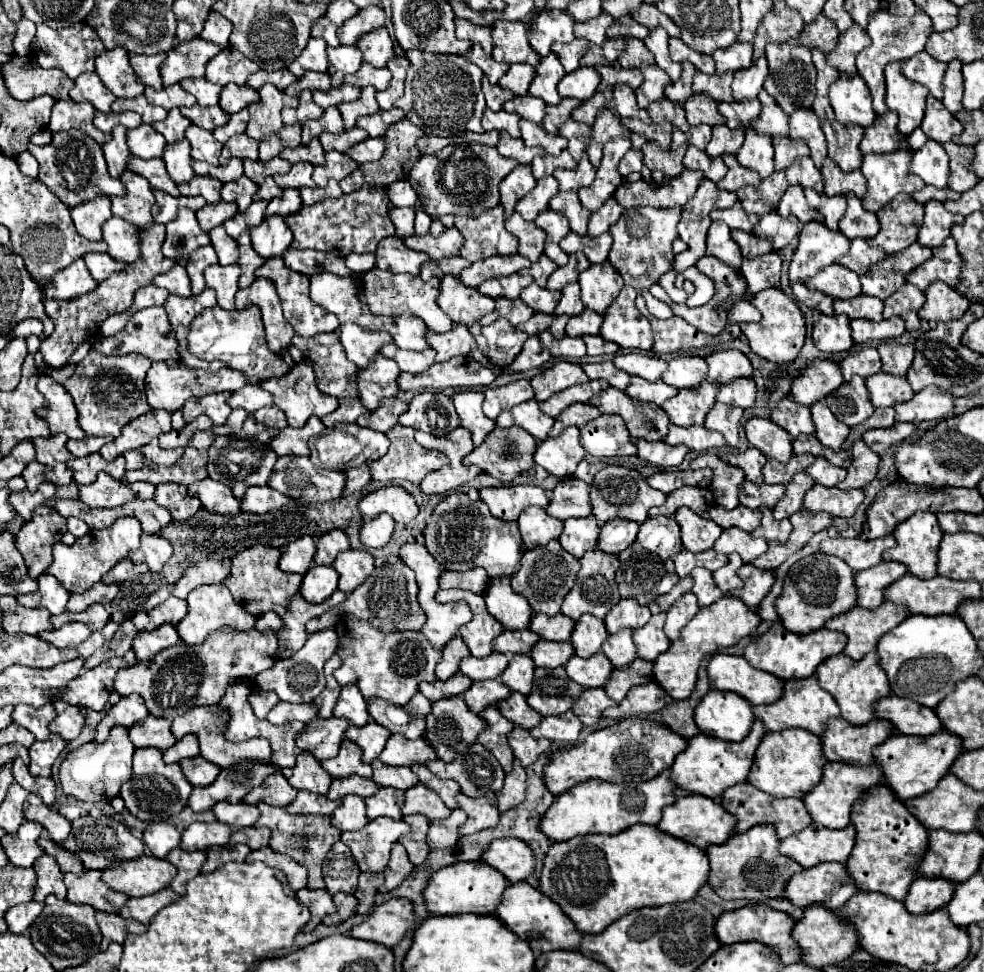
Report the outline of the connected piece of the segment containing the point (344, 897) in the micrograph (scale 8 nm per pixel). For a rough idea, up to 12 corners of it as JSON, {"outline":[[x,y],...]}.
{"outline":[[334,894],[336,914],[322,920],[326,926],[346,922],[356,914],[358,900],[352,894]]}

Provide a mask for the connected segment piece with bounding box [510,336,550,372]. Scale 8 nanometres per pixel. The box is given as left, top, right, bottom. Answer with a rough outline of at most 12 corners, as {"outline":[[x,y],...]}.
{"outline":[[536,336],[524,342],[510,364],[512,372],[544,366],[550,352]]}

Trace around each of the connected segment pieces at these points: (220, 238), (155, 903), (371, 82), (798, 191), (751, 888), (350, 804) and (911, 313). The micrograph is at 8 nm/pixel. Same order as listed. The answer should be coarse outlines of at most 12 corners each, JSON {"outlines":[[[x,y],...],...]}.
{"outlines":[[[224,226],[210,232],[222,266],[238,262],[238,242]],[[172,888],[130,898],[120,916],[150,924],[156,912],[180,900]],[[362,62],[358,72],[346,76],[346,84],[386,90],[388,68],[370,68]],[[792,188],[781,198],[777,212],[794,214],[802,224],[822,222],[822,214],[808,206],[802,188]],[[772,824],[708,848],[708,884],[724,900],[784,896],[802,872]],[[350,794],[334,810],[338,830],[360,830],[368,824],[364,800]],[[904,284],[884,300],[884,318],[900,316],[906,330],[920,328],[924,294]]]}

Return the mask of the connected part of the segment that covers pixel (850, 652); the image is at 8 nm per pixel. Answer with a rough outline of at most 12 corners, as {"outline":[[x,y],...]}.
{"outline":[[886,600],[876,610],[856,606],[826,622],[844,632],[842,652],[860,660],[910,610]]}

